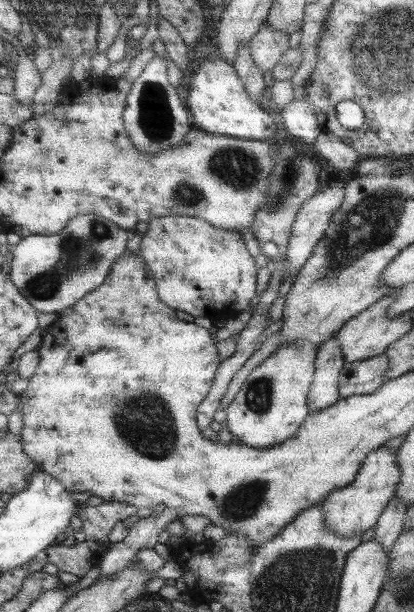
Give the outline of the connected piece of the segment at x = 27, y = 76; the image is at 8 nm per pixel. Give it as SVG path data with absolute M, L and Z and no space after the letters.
M24 51L18 53L18 62L16 63L16 96L20 104L24 106L33 106L36 100L38 89L44 85L44 72L38 68L35 60Z

